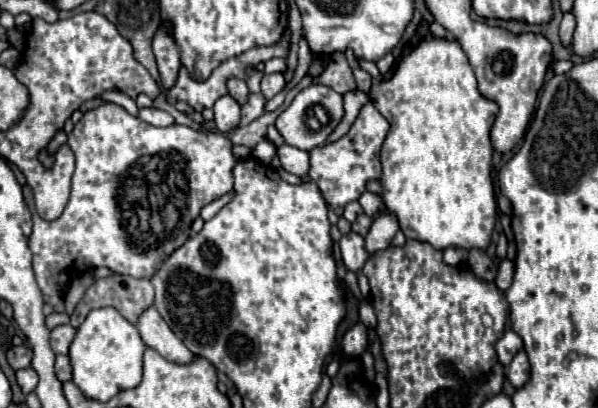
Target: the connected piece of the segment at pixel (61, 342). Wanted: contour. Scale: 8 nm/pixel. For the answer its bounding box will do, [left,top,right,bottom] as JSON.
[50,324,76,354]

